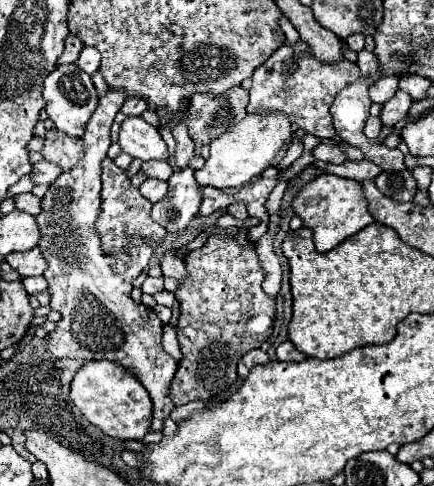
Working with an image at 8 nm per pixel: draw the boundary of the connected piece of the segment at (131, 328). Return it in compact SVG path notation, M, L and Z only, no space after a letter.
M109 90L99 98L99 106L81 138L81 160L49 186L41 202L37 224L41 228L39 248L47 260L43 276L49 282L51 308L61 314L57 330L47 334L47 346L49 354L55 358L81 358L87 362L107 358L129 368L153 400L151 430L161 430L163 418L173 410L169 386L179 364L161 346L165 324L153 310L143 304L139 306L129 298L129 292L133 290L131 280L145 270L155 248L139 244L133 246L133 252L105 252L101 248L101 236L95 230L101 204L101 160L107 156L111 144L109 130L123 102L125 94L117 90Z

